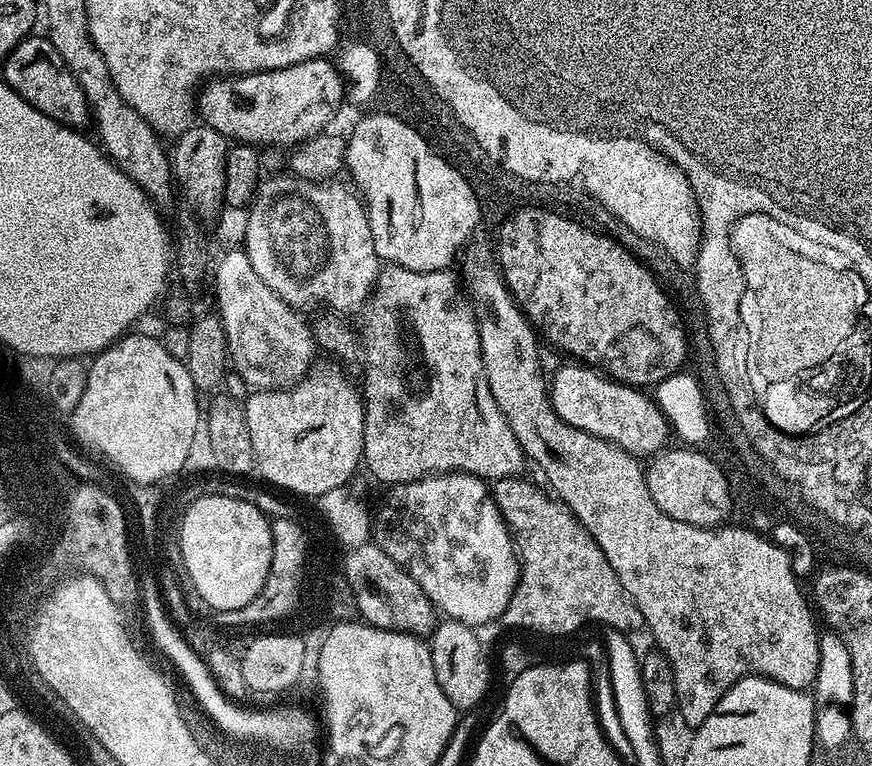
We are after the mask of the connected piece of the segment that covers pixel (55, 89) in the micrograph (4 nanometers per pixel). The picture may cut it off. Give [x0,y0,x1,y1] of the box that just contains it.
[2,34,90,130]

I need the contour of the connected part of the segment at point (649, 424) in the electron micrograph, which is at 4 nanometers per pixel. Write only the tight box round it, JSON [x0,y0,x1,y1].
[550,362,670,458]

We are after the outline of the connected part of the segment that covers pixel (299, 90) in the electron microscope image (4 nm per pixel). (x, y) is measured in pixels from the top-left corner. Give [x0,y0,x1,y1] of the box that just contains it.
[198,59,345,150]

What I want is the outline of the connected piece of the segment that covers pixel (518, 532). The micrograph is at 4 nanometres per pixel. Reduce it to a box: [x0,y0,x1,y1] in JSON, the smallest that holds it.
[490,477,644,636]

